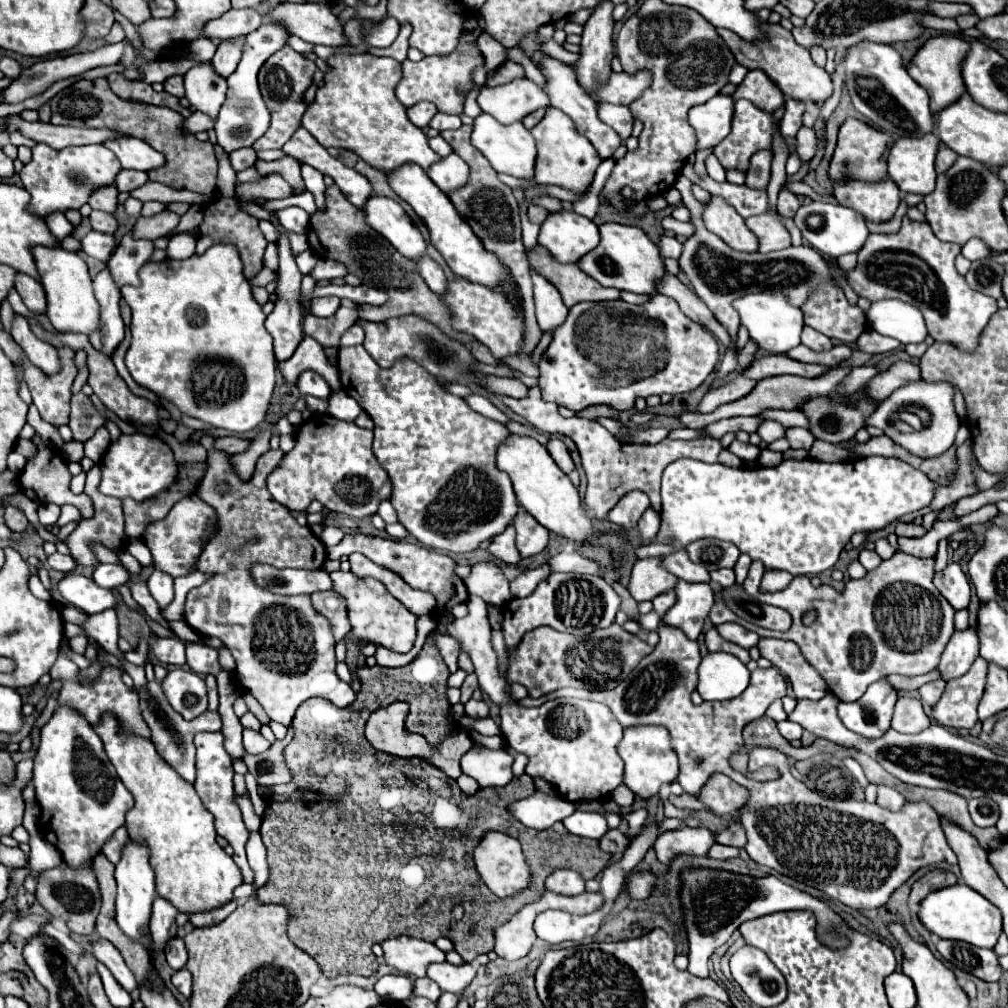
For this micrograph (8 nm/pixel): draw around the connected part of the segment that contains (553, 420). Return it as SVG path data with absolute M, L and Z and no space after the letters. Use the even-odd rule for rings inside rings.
M531 386L527 396L523 400L515 400L509 396L501 398L505 406L509 406L515 414L523 416L531 426L539 428L541 432L561 432L569 436L581 454L581 462L587 474L587 492L585 492L585 504L597 520L605 520L609 510L631 490L641 490L649 496L651 506L661 514L661 496L659 496L659 486L661 486L661 474L667 464L679 460L679 458L693 458L701 460L707 464L717 462L717 456L721 452L721 442L715 438L705 438L705 440L663 440L655 446L635 446L629 442L619 442L615 440L599 422L591 422L579 416L573 418L563 418L557 412L557 404L543 402L541 392L537 386Z

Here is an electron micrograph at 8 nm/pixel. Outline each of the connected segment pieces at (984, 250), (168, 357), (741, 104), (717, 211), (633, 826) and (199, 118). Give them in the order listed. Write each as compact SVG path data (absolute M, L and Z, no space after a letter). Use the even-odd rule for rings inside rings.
M973 238L973 240L969 240L963 246L961 254L963 254L967 260L971 260L971 262L973 262L973 260L977 260L977 258L987 258L987 256L991 254L991 250L983 244L983 240Z
M217 244L203 256L195 254L187 260L147 262L139 270L139 278L141 286L123 286L121 290L133 312L131 346L125 354L125 364L133 380L175 404L181 414L199 418L215 428L231 432L257 428L265 420L275 388L273 338L263 326L267 316L251 294L235 248L231 248L231 244ZM207 366L215 366L215 378L201 378L199 372L205 372Z
M739 100L735 102L735 112L733 112L733 126L729 136L713 150L713 154L719 158L721 166L725 170L741 170L747 172L749 170L749 160L755 152L759 150L769 150L773 152L773 134L775 134L775 118L773 114L767 114L763 110L759 110L755 104L751 104L749 100Z
M711 196L703 208L705 228L725 240L731 248L739 252L755 252L759 248L757 236L745 226L745 220L737 210L719 196Z
M645 810L631 812L631 814L627 814L627 818L625 818L625 820L629 822L629 838L631 838L637 830L641 830L641 828L643 828L643 824L645 824L645 820L647 820L647 812L645 812Z
M193 112L187 120L183 120L183 124L179 126L183 130L183 134L197 134L203 130L211 130L215 120L207 120L207 116L203 116L203 112Z

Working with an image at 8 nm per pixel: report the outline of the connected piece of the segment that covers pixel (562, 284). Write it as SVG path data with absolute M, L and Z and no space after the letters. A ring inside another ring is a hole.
M535 246L527 252L529 262L537 274L547 278L563 296L567 308L573 308L577 302L603 302L617 300L621 292L615 288L603 288L597 280L591 280L577 264L555 264L543 246Z

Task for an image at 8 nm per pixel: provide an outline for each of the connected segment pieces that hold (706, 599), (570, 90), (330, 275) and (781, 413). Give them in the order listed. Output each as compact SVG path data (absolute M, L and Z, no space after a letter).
M679 580L675 592L677 602L663 616L663 624L683 630L689 640L697 640L703 630L703 622L715 602L713 588L709 584L689 584Z
M543 56L539 62L537 62L541 74L545 76L545 92L547 96L551 98L551 106L553 108L559 108L563 110L575 124L575 128L595 146L595 150L599 152L601 158L611 158L611 154L619 148L621 144L621 138L617 136L617 132L603 124L597 116L597 108L595 108L595 100L583 90L579 88L579 82L577 82L577 76L575 76L575 68L571 64L565 64L557 58L551 58L551 56Z
M319 260L317 262L317 266L315 266L315 270L311 272L313 274L313 278L325 278L325 280L333 280L333 278L345 278L347 274L349 274L349 270L347 270L347 266L343 266L343 264L337 264L335 260Z
M767 410L767 412L761 412L759 416L767 418L767 420L777 420L781 422L785 428L793 428L793 426L801 426L801 428L809 428L809 422L807 422L807 416L803 416L801 410Z

